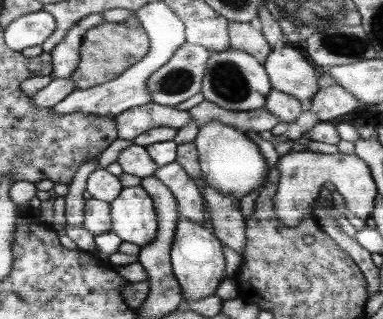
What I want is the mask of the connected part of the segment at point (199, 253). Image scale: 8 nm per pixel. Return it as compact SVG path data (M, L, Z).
M179 219L177 234L173 239L172 264L184 300L199 300L215 294L226 275L222 245L221 240L209 228L188 219Z

